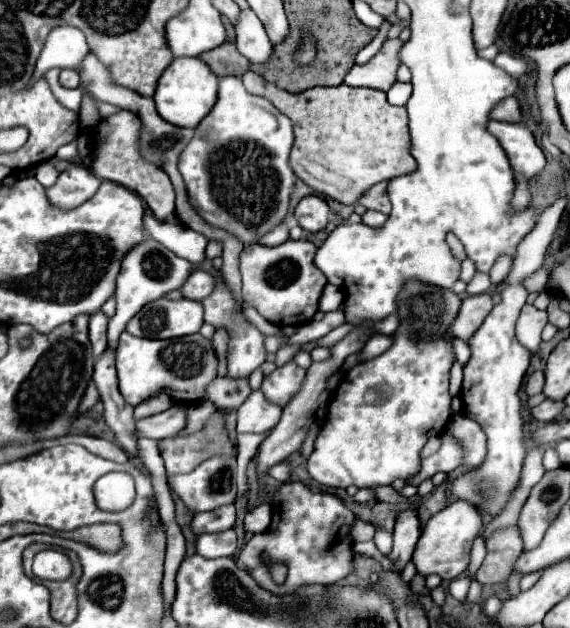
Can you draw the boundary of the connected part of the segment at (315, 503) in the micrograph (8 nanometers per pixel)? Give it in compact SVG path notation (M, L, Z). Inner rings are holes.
M282 484L274 492L274 498L270 504L272 504L270 528L262 534L252 536L252 540L242 548L242 552L238 554L238 560L236 560L238 568L246 570L254 580L258 580L258 584L262 588L276 592L276 594L290 594L304 584L334 584L356 570L354 552L352 552L352 524L354 524L356 516L354 516L354 512L350 512L344 506L344 502L336 494L312 492L304 484ZM266 560L286 564L288 576L286 576L284 584L274 584L274 580L270 576L270 566Z

